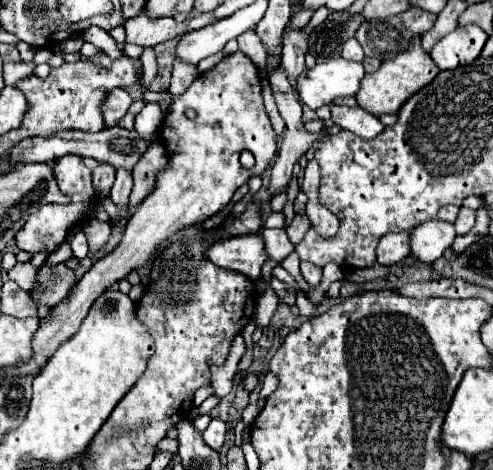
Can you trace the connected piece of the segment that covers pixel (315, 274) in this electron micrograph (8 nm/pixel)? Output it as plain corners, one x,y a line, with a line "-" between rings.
301,264
301,274
309,286
317,286
321,282
321,268
315,264

